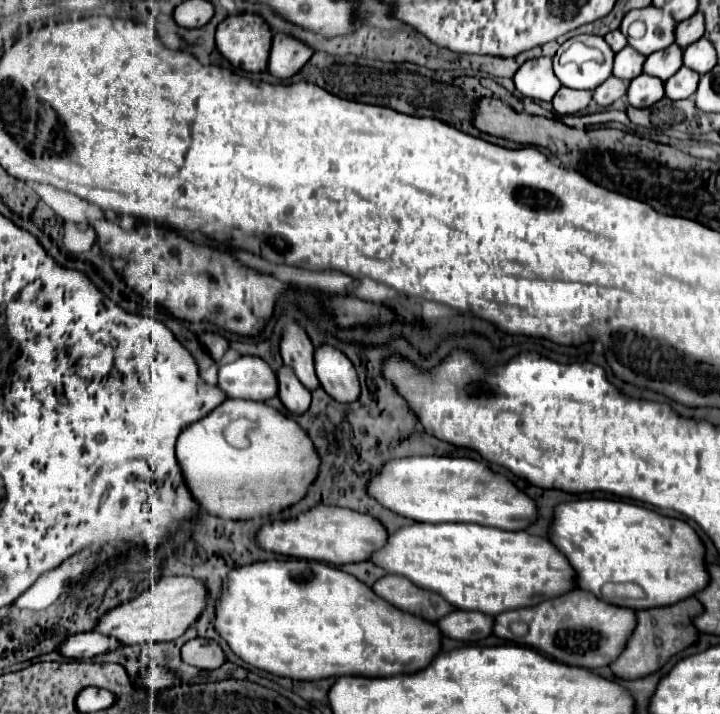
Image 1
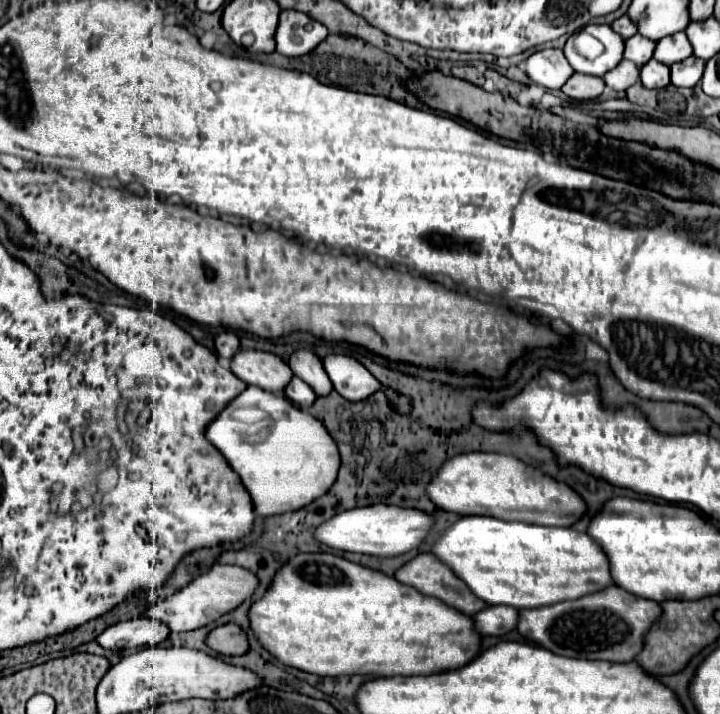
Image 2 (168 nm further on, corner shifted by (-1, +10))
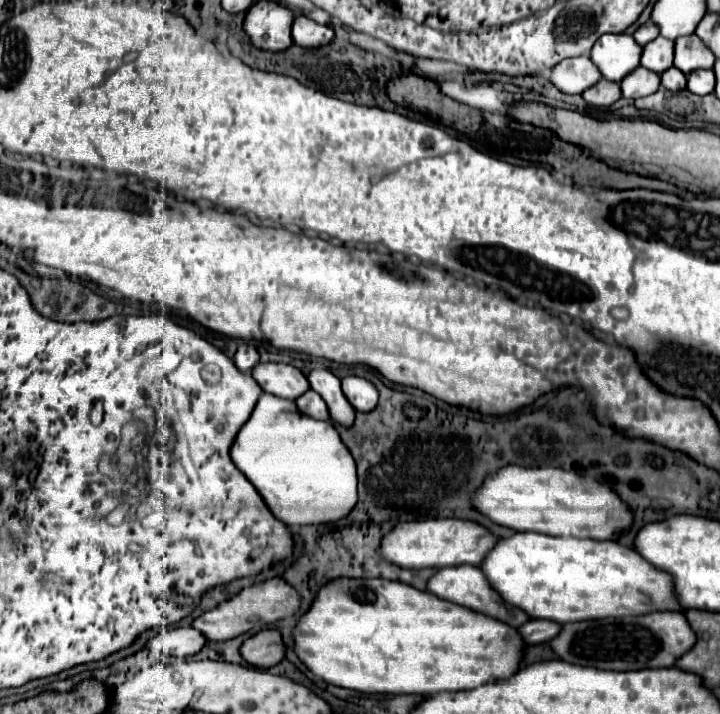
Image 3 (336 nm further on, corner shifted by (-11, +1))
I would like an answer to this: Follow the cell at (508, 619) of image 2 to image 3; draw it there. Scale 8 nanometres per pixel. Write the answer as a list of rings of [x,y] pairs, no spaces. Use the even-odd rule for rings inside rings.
[[[530,619],[524,625],[518,627],[518,633],[526,645],[536,645],[536,643],[546,643],[560,631],[560,623],[546,621],[546,619]]]

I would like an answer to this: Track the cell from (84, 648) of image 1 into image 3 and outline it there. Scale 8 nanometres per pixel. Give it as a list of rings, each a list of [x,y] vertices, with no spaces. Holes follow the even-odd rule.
[[[192,627],[162,629],[146,641],[146,649],[160,649],[164,655],[186,657],[194,655],[204,647],[206,639]]]

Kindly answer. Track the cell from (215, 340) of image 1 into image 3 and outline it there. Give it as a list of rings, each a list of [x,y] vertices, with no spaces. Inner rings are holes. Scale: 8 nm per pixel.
[[[242,343],[238,345],[238,351],[234,355],[234,363],[240,371],[250,371],[256,363],[258,363],[258,351],[254,345],[248,345],[248,343]]]

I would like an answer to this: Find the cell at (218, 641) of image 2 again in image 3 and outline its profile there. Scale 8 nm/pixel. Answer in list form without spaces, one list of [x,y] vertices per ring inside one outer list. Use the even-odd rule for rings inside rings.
[[[262,629],[242,643],[240,655],[246,663],[260,669],[268,669],[284,657],[282,637],[276,629]]]

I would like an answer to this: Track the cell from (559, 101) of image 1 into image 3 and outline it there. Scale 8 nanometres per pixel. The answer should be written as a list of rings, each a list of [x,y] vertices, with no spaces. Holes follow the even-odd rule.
[[[600,79],[594,87],[588,87],[588,89],[582,93],[582,99],[584,99],[588,105],[608,107],[608,105],[612,105],[614,101],[620,99],[620,85],[618,85],[618,83],[612,83],[612,81],[606,81],[606,79]]]

